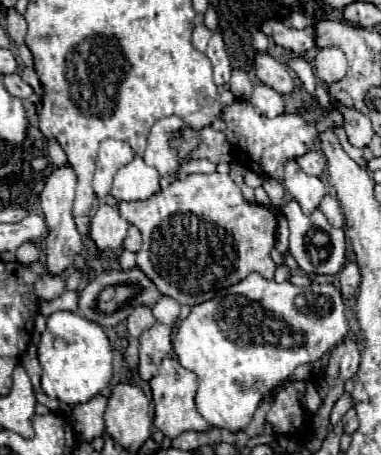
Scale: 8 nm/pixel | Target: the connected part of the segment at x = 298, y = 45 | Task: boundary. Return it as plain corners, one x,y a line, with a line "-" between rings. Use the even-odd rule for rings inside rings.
267,20
261,30
273,38
279,46
295,52
295,54
305,54
307,50
311,50
315,46
315,30
295,30
295,28
287,28
283,22
279,20

